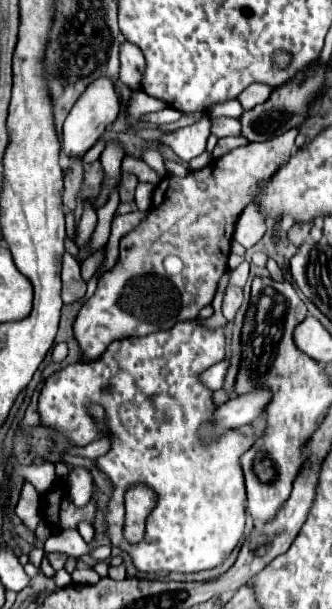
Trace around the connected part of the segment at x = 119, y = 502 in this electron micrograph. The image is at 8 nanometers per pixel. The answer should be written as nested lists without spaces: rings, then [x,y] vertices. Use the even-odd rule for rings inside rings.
[[[197,320],[179,322],[171,330],[157,334],[147,334],[143,338],[125,338],[113,342],[107,352],[93,362],[71,364],[47,378],[39,396],[39,416],[41,420],[65,434],[75,446],[87,446],[89,442],[109,436],[111,450],[97,458],[97,466],[115,484],[107,524],[111,544],[125,550],[137,570],[141,572],[199,572],[219,566],[243,540],[245,528],[245,480],[239,466],[239,458],[255,442],[253,428],[241,426],[229,430],[225,436],[213,444],[201,444],[197,430],[203,422],[213,416],[215,404],[211,400],[211,390],[199,382],[199,374],[209,366],[225,358],[225,334],[223,328],[209,330]],[[87,404],[103,404],[107,420],[99,426],[87,412]],[[143,484],[157,494],[157,504],[147,516],[145,536],[141,542],[131,544],[123,536],[125,520],[125,492],[131,486]]]

